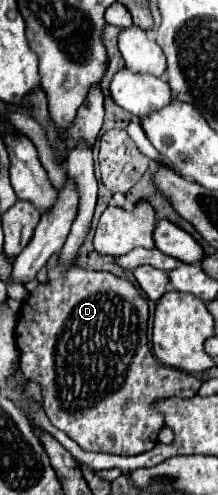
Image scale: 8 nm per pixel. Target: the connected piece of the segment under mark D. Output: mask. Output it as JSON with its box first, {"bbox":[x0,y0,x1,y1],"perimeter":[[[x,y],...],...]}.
{"bbox":[16,264,202,456],"perimeter":[[[58,264],[54,270],[48,270],[48,282],[38,284],[38,288],[24,298],[16,324],[22,374],[42,386],[48,420],[88,452],[134,456],[154,448],[158,432],[164,426],[164,416],[154,412],[152,404],[172,396],[192,398],[202,386],[196,376],[178,368],[168,368],[168,374],[158,376],[160,364],[148,348],[146,322],[148,302],[128,280],[110,272],[94,272],[78,266],[60,268]]]}

